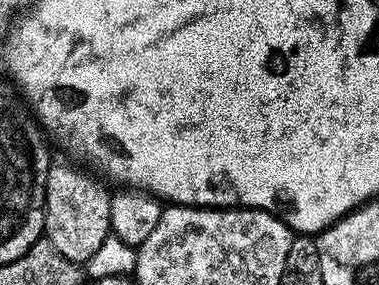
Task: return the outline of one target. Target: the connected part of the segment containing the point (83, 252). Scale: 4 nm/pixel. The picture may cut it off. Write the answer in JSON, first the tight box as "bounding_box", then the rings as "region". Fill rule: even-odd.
{"bounding_box":[44,166,109,265],"region":[[[50,166],[45,186],[45,234],[44,238],[67,261],[83,265],[103,245],[109,234],[109,201],[107,193],[89,175],[76,171],[73,167]]]}

